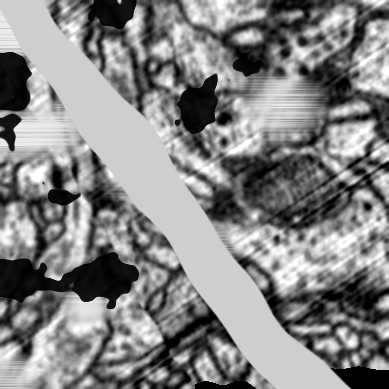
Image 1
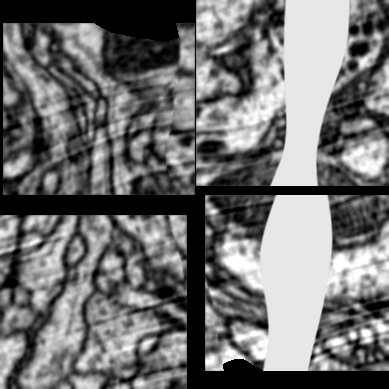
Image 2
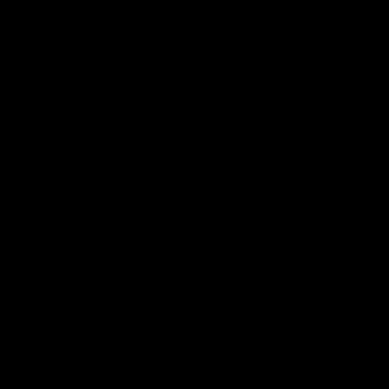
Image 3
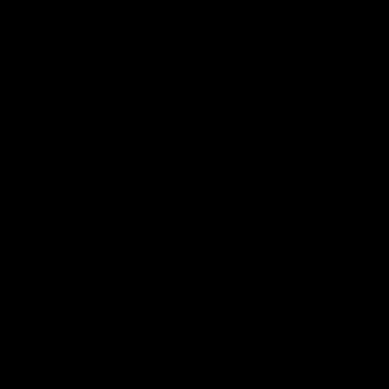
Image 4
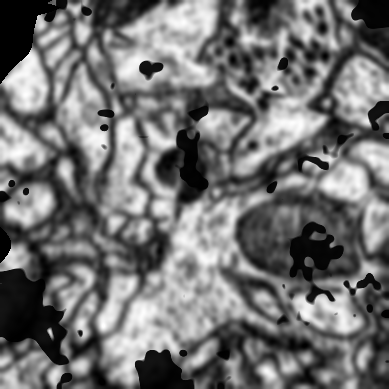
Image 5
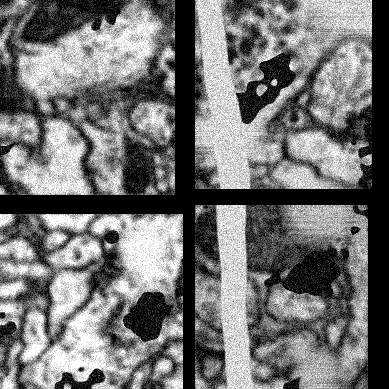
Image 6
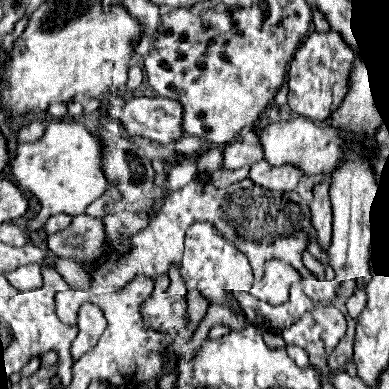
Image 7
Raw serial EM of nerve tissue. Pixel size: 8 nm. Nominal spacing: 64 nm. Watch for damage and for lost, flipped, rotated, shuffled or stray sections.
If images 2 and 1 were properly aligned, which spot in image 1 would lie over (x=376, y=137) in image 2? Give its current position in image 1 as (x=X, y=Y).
(x=357, y=123)

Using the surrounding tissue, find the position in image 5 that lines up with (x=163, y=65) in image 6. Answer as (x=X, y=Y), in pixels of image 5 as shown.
(x=204, y=57)

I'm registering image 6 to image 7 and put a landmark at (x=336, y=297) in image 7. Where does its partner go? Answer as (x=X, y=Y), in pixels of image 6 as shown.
(x=310, y=316)

